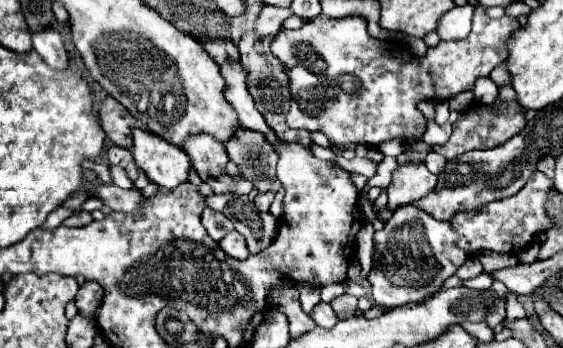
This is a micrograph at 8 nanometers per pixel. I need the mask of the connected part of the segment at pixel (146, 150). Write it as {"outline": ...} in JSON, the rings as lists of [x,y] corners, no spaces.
{"outline":[[[132,129],[130,151],[136,165],[146,173],[152,183],[160,187],[174,189],[188,179],[190,159],[186,157],[186,153],[150,131]]]}

